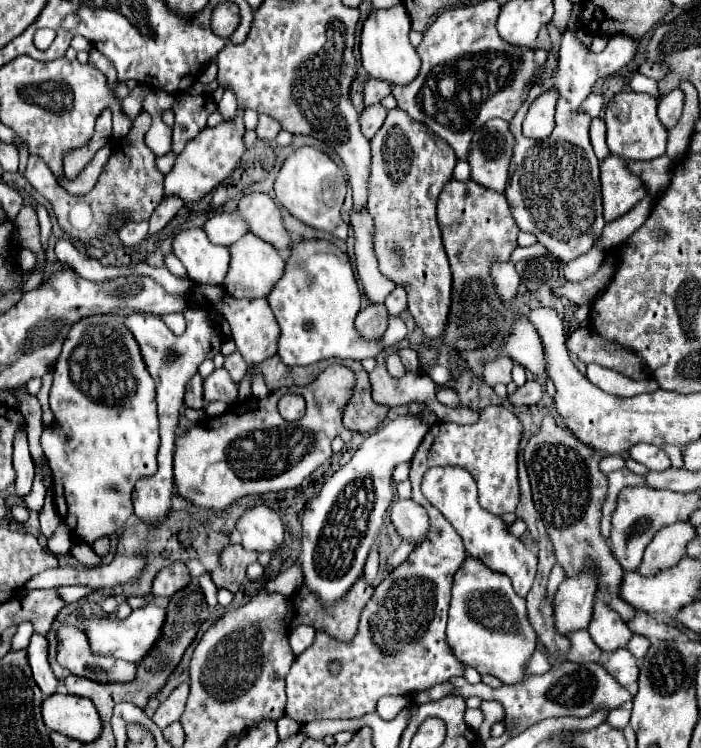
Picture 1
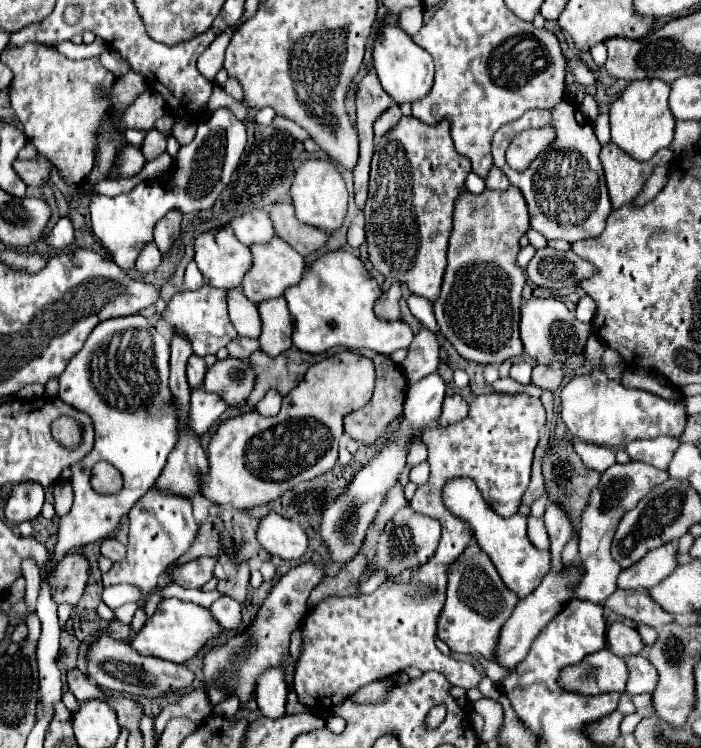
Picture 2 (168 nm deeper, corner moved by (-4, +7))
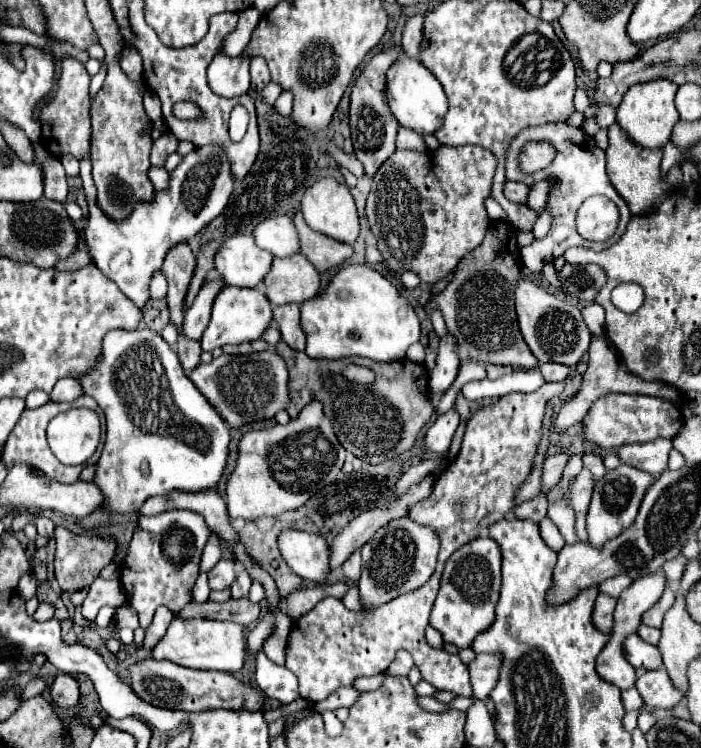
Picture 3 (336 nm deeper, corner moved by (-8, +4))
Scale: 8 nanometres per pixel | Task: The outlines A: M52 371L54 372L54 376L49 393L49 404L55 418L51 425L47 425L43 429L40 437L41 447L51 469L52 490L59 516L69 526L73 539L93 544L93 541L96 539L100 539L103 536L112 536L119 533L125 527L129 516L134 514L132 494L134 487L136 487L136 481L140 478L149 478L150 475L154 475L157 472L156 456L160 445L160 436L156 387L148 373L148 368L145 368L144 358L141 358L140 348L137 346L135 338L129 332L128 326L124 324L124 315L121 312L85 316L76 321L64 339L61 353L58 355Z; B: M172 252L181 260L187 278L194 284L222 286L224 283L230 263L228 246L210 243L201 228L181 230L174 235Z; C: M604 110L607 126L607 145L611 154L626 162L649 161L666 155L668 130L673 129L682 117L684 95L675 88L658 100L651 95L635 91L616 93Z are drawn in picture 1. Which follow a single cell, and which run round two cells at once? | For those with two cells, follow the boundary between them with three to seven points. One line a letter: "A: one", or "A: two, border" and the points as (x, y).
A: one
B: one
C: two, border (658, 100), (656, 104), (657, 118), (668, 129)

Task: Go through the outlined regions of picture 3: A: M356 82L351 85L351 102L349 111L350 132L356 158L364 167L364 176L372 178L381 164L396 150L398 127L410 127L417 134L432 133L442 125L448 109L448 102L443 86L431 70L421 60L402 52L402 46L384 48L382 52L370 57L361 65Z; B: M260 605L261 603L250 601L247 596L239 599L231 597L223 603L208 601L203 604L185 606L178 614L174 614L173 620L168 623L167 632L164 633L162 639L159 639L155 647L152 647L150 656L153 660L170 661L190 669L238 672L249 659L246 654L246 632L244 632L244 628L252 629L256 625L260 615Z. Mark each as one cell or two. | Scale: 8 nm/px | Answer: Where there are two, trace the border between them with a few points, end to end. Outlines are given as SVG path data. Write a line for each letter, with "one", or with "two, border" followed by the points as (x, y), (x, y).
A: two, border (401, 51), (385, 72), (385, 101), (399, 125)
B: two, border (177, 614), (183, 617), (229, 620), (245, 626)

